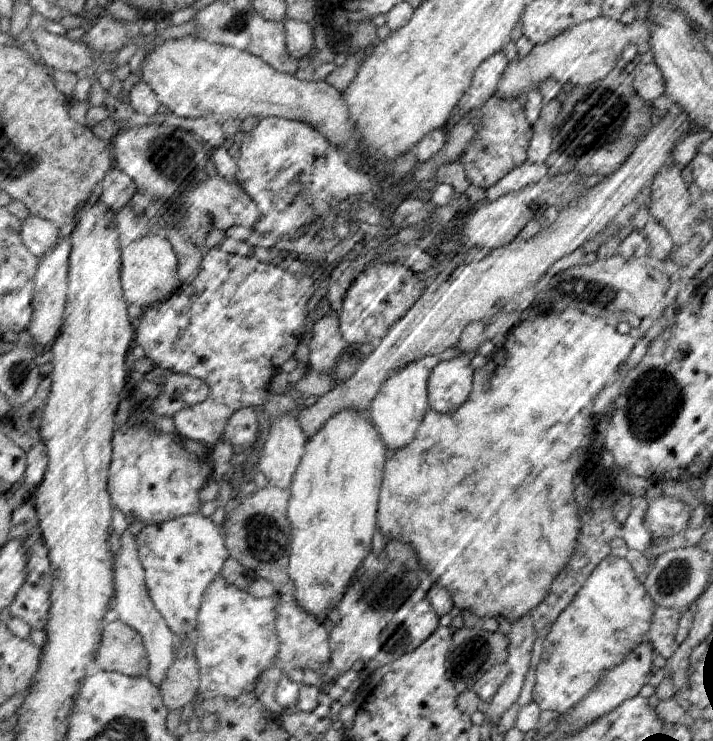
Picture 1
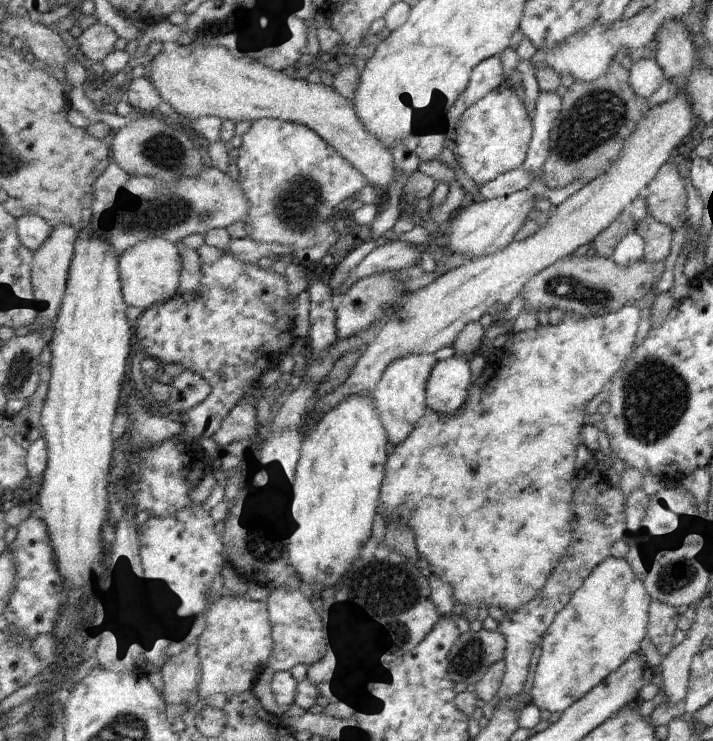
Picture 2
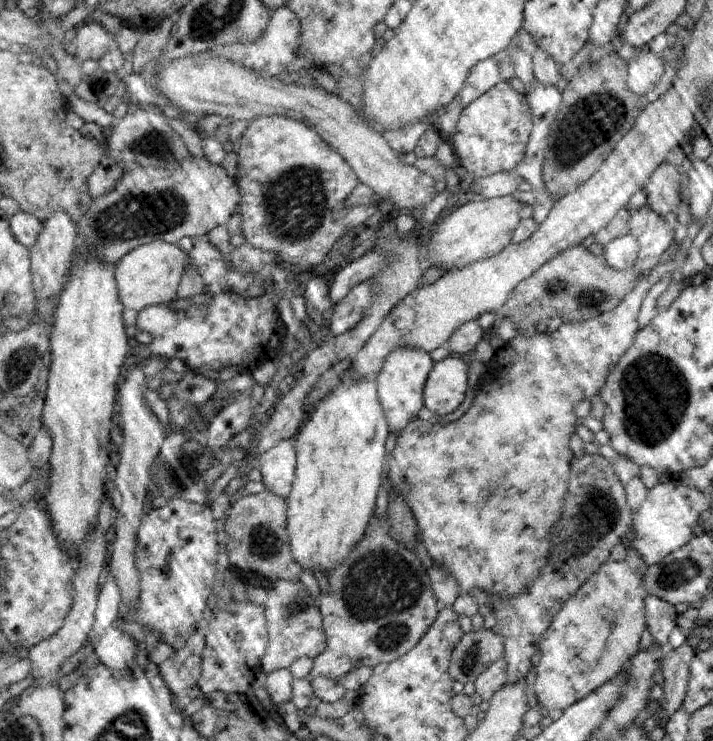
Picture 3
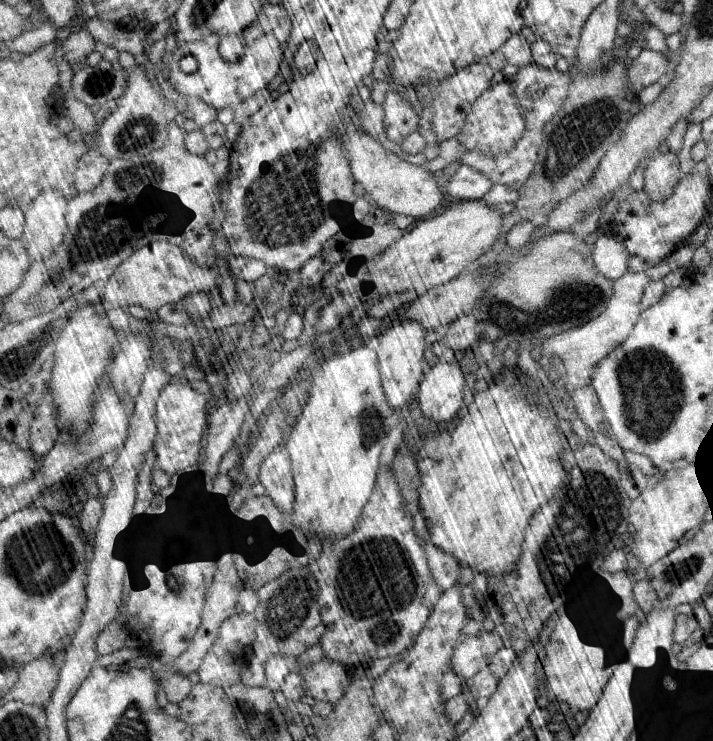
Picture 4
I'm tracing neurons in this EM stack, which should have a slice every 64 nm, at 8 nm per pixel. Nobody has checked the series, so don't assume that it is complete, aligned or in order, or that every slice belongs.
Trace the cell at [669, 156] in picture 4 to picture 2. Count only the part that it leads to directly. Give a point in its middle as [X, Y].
[666, 198]

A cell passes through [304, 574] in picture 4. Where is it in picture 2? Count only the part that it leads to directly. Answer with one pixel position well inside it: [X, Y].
[300, 637]

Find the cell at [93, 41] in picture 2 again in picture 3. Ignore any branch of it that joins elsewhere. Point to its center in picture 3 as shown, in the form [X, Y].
[93, 40]

